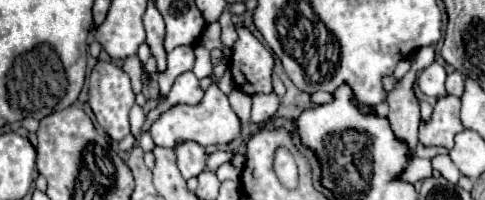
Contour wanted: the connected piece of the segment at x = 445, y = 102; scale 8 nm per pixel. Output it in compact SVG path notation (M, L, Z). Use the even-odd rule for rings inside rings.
M444 96L438 98L434 106L432 120L428 124L420 124L420 142L424 146L454 146L454 136L462 132L460 122L460 98Z

